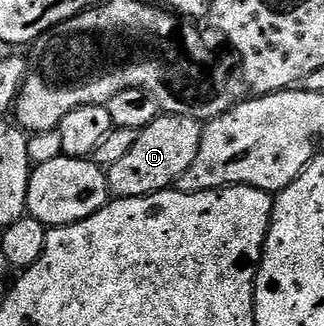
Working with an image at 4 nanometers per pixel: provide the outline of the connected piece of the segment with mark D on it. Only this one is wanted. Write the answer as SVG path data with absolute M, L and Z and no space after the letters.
M160 114L147 128L139 131L132 150L113 164L106 173L111 193L115 197L150 196L153 192L164 192L177 185L180 174L192 166L200 150L203 125L187 116Z

